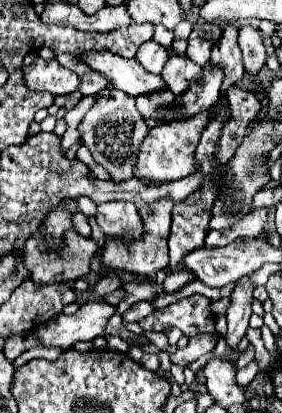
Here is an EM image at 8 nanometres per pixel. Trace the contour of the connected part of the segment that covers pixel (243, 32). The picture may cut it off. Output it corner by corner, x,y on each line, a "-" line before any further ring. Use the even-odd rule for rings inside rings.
252,25
240,27
240,49
244,53
244,67
250,73
258,73
260,67
266,63
266,47
262,41
262,35

